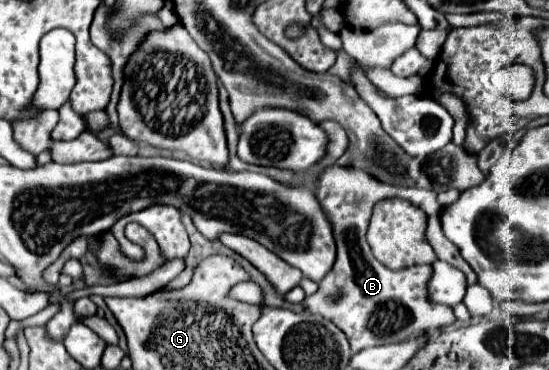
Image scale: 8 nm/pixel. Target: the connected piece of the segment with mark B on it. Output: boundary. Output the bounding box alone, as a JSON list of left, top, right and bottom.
[304,165,456,353]

